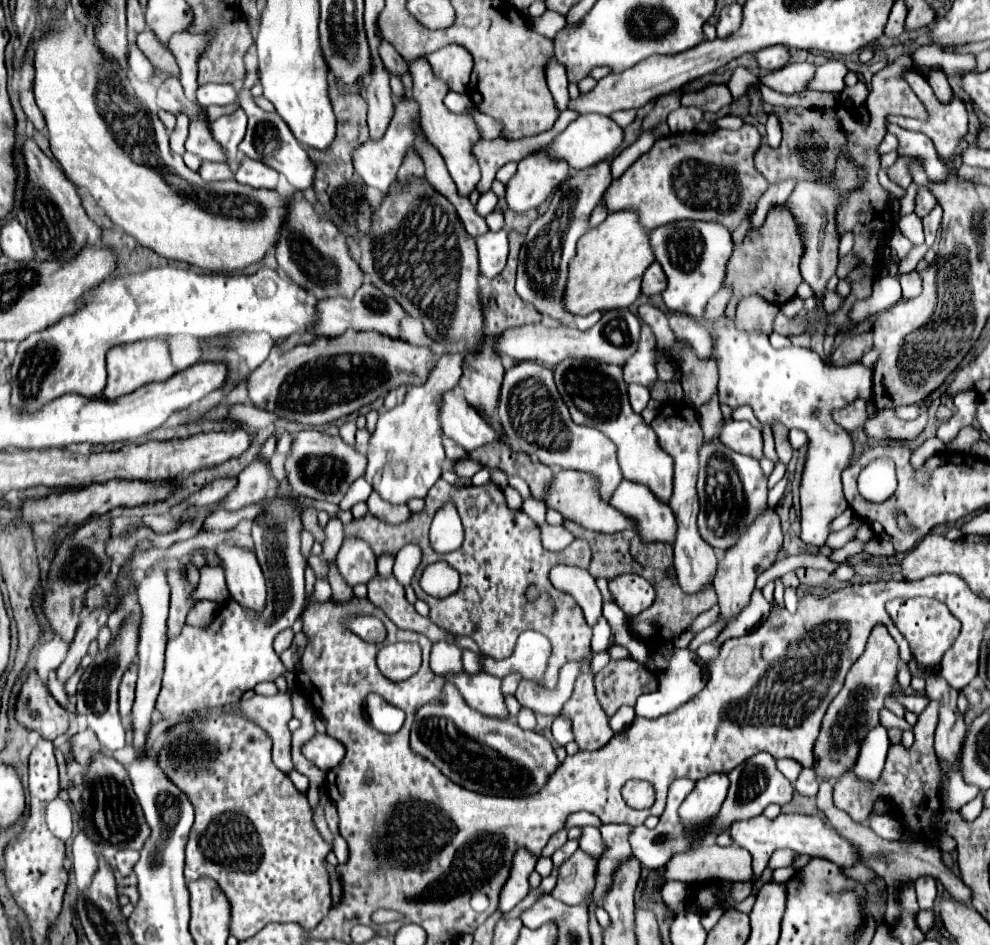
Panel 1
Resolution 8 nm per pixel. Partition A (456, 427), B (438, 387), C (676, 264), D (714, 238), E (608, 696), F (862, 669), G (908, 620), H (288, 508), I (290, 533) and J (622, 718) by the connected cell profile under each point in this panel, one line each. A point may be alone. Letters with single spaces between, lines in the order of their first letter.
A
B
C D
E
F
G
H I
J

